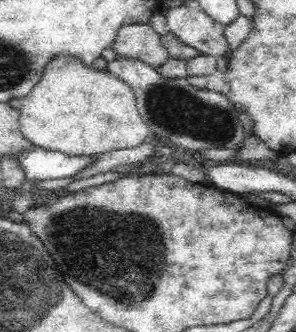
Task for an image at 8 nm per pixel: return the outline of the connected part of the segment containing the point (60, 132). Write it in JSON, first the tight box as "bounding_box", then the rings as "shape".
{"bounding_box":[19,56,152,157],"shape":[[[72,56],[52,58],[38,83],[19,101],[19,125],[24,137],[34,146],[70,157],[135,148],[152,138],[138,113],[132,88],[108,70],[95,70]]]}

